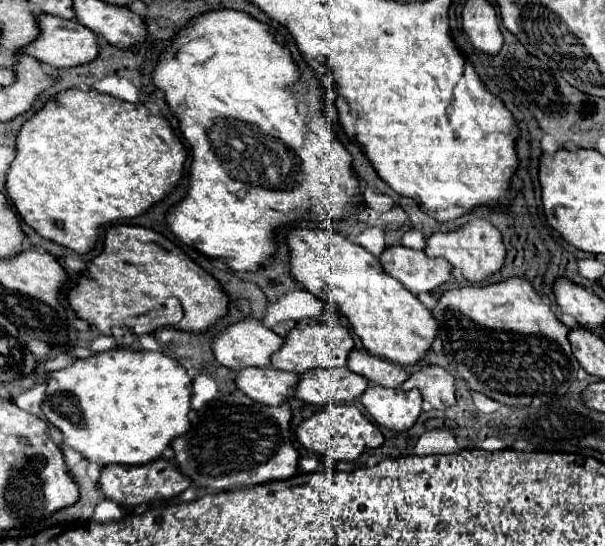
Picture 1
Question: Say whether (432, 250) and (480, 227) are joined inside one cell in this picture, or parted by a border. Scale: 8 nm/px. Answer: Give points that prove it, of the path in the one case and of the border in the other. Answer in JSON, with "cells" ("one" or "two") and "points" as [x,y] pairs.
{"cells":"one","points":[[474,229]]}

